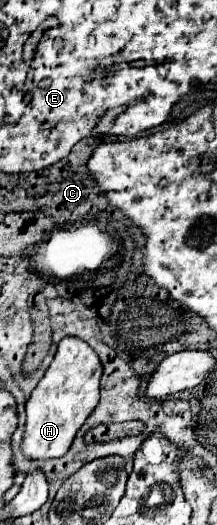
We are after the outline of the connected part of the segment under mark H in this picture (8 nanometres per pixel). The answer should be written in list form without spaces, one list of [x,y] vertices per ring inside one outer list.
[[[64,337],[58,343],[58,351],[26,401],[26,427],[22,437],[22,453],[30,461],[46,461],[62,457],[76,437],[76,431],[84,425],[100,399],[100,375],[102,365],[92,347],[78,337]]]

